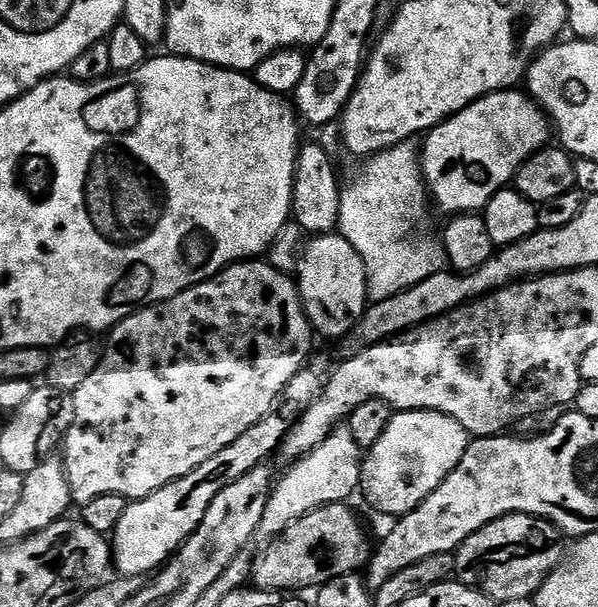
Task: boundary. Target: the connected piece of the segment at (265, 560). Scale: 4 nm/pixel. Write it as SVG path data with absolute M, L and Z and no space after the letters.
M346 504L326 505L293 523L280 537L275 538L265 551L256 556L251 567L251 581L254 588L268 591L303 591L329 583L329 579L337 579L346 573L359 573L370 562L373 552L372 542L367 542L367 533L361 522L355 518Z

